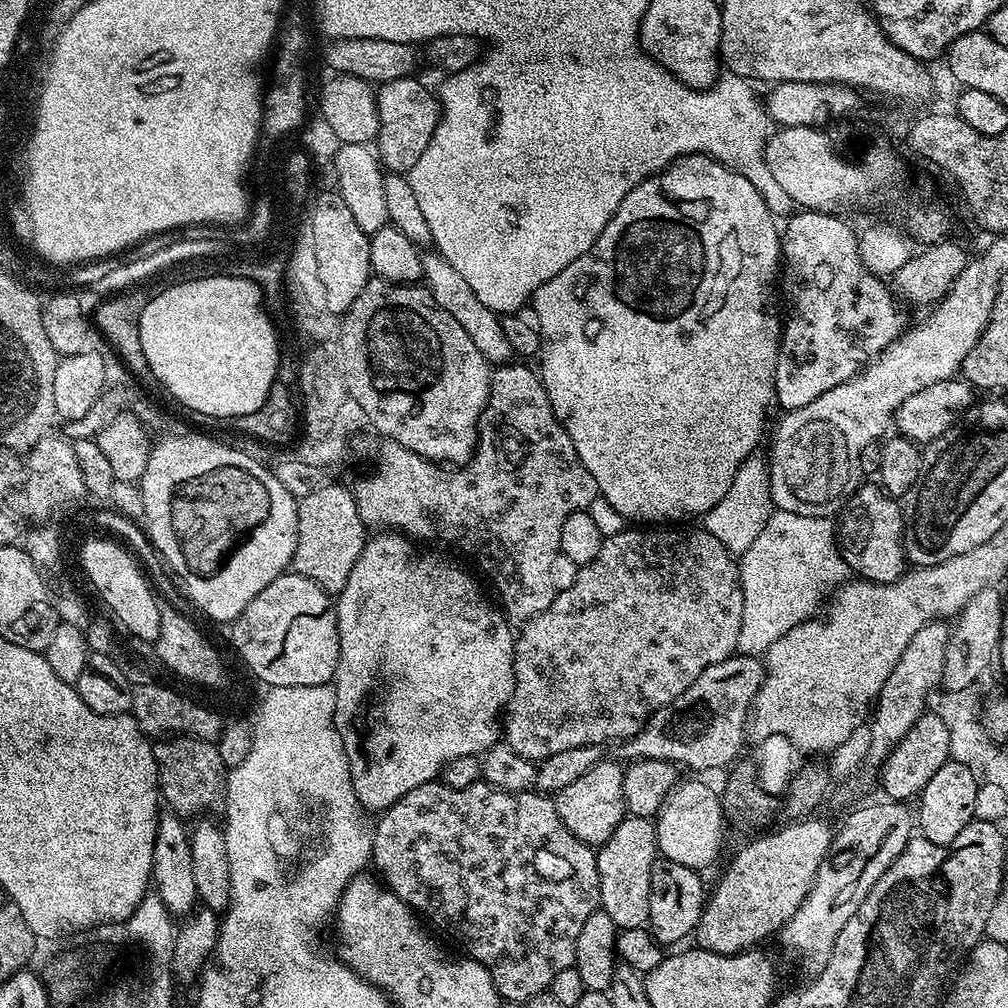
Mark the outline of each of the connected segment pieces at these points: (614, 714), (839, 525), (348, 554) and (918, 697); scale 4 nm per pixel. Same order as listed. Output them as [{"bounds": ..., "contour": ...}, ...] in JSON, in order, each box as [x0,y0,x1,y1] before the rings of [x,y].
[{"bounds":[502,526,743,762],"contour":[[[628,526],[624,531],[606,536],[602,542],[602,550],[598,550],[598,558],[594,558],[594,562],[589,564],[579,565],[576,577],[572,580],[572,585],[569,588],[561,587],[556,593],[554,602],[550,602],[550,606],[546,610],[542,610],[542,614],[538,614],[533,620],[528,621],[519,629],[518,635],[515,637],[514,643],[514,690],[512,697],[508,700],[508,707],[502,713],[502,740],[508,744],[510,750],[515,754],[521,755],[522,758],[531,761],[539,762],[546,759],[550,754],[559,754],[561,750],[574,750],[574,746],[605,746],[611,740],[623,742],[631,740],[633,736],[637,736],[643,730],[645,722],[660,709],[670,702],[674,702],[674,698],[678,698],[678,694],[682,694],[682,690],[687,690],[690,686],[694,686],[694,678],[698,678],[698,674],[702,674],[702,670],[706,670],[706,666],[714,666],[714,662],[722,662],[727,656],[733,655],[737,651],[738,634],[742,621],[743,608],[743,590],[740,585],[740,569],[737,561],[734,559],[733,553],[726,550],[726,546],[722,546],[722,542],[718,542],[718,538],[714,538],[714,534],[710,534],[702,526],[696,528],[684,528],[688,526]]]},{"bounds":[835,483,906,582],"contour":[[[861,483],[844,501],[835,521],[836,544],[849,573],[861,580],[894,582],[906,571],[904,558],[904,510],[901,501],[889,496],[879,483]]]},{"bounds":[291,484,366,594],"contour":[[[340,484],[313,487],[309,496],[298,500],[298,546],[294,550],[291,571],[310,578],[310,582],[318,582],[324,592],[339,594],[346,586],[346,578],[350,578],[350,570],[354,570],[354,562],[358,562],[358,554],[362,554],[365,539],[366,526],[358,514],[353,489],[343,488]]]},{"bounds":[866,622,949,765],"contour":[[[944,622],[922,626],[922,630],[918,630],[918,634],[910,638],[910,646],[902,650],[902,658],[898,658],[894,670],[890,670],[890,678],[886,678],[874,701],[874,711],[867,725],[870,746],[866,760],[869,765],[883,764],[890,750],[894,750],[894,746],[902,740],[902,734],[906,734],[906,730],[910,730],[910,726],[914,726],[914,722],[918,722],[920,715],[925,712],[928,696],[937,691],[942,680],[949,631],[949,625]]]}]

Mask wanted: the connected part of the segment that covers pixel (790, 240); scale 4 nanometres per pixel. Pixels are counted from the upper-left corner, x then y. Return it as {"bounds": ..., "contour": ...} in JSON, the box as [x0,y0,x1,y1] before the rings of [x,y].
{"bounds":[774,210,906,410],"contour":[[[800,210],[787,217],[788,225],[782,228],[782,292],[788,295],[788,316],[786,312],[782,324],[774,400],[784,410],[806,406],[826,394],[826,390],[834,390],[834,386],[854,378],[906,330],[905,309],[898,303],[893,289],[862,262],[857,229],[840,219],[844,218],[831,212]]]}

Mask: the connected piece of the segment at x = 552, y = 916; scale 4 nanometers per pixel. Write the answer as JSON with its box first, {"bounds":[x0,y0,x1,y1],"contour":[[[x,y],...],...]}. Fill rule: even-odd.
{"bounds":[371,782,600,1002],"contour":[[[442,782],[423,784],[410,794],[398,798],[383,812],[379,813],[376,829],[371,829],[372,855],[371,863],[376,863],[375,871],[382,877],[383,883],[389,892],[392,892],[402,902],[406,902],[421,917],[433,920],[440,928],[453,932],[465,944],[467,955],[477,960],[486,970],[490,970],[490,978],[494,982],[496,992],[505,1001],[517,1000],[523,1002],[534,998],[534,994],[551,989],[554,978],[561,970],[573,967],[576,962],[576,947],[578,933],[586,918],[600,908],[600,891],[598,890],[598,866],[596,865],[595,851],[589,845],[582,843],[570,830],[566,830],[566,822],[558,818],[556,801],[551,795],[541,794],[536,790],[523,792],[504,792],[485,782],[477,782],[466,786],[462,790],[454,790]]]}

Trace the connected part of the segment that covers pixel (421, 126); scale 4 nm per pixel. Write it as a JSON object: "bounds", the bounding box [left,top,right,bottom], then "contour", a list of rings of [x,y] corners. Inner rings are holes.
{"bounds":[375,75,440,174],"contour":[[[415,75],[403,76],[394,82],[386,82],[375,89],[376,105],[380,115],[378,155],[380,163],[389,173],[406,174],[422,158],[422,150],[430,146],[430,138],[440,121],[440,101],[432,92],[416,80]]]}

